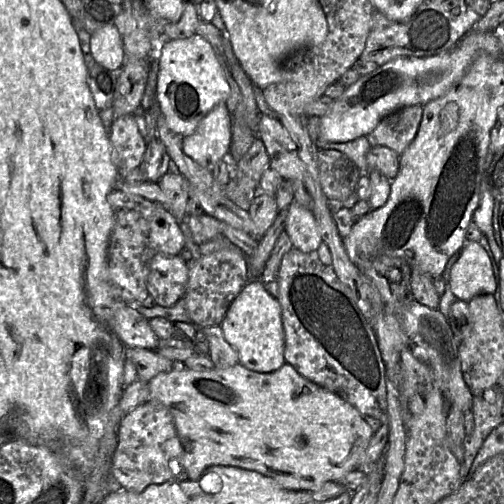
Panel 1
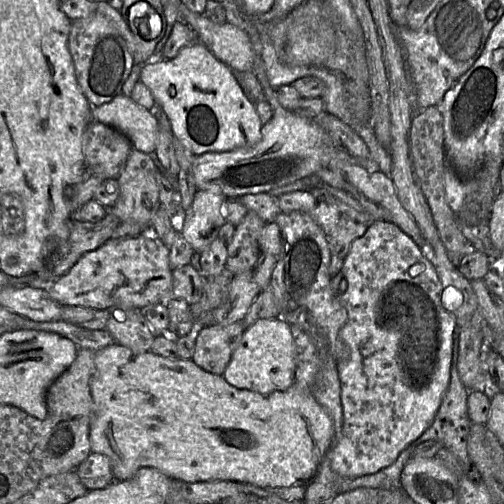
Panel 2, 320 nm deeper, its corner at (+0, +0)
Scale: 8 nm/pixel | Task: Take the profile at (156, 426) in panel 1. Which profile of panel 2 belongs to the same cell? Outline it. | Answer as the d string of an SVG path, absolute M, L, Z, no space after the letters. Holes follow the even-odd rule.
M91 451L76 471L88 491L105 488L115 481L110 459L100 453Z

